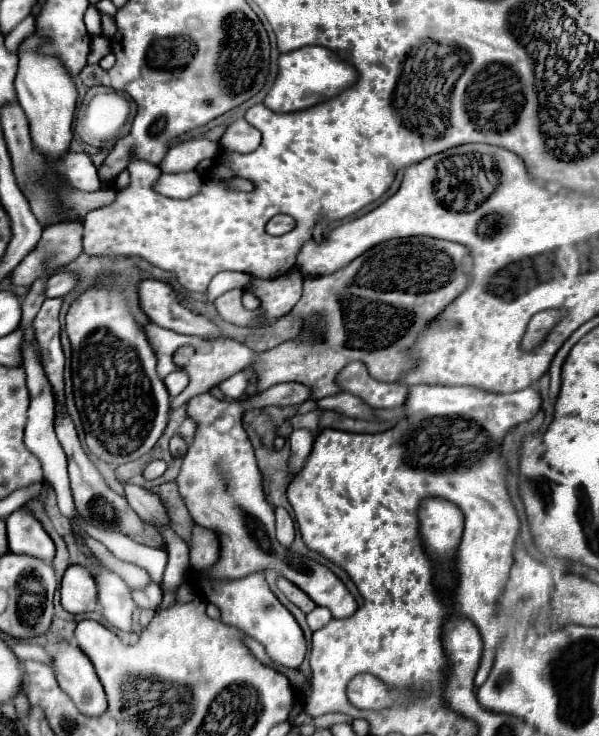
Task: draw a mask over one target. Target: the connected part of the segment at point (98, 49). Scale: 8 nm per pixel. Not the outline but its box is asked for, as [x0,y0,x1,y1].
[87,35,111,65]

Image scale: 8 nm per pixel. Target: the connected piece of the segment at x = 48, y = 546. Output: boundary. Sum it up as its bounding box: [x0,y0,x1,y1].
[7,509,55,563]

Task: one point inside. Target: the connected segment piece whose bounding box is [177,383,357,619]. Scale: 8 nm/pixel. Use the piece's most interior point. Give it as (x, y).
(219, 481)

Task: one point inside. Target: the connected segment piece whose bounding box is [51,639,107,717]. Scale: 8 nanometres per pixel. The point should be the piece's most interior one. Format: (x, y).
(74, 672)

